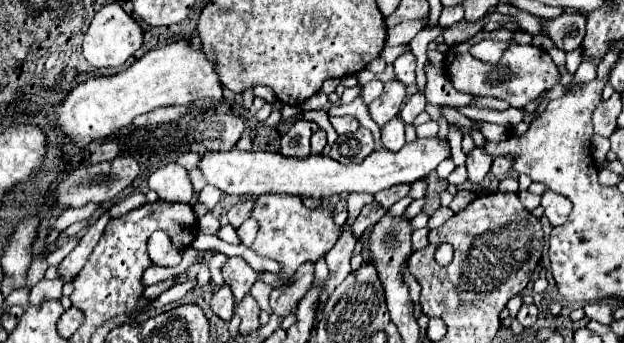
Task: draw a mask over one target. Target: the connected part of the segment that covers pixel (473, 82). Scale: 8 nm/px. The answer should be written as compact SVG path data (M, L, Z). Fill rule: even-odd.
M480 32L472 39L464 41L464 43L458 43L458 45L452 45L446 53L446 59L444 59L444 67L446 67L446 73L448 73L448 79L452 81L452 85L462 91L462 93L470 93L470 95L476 95L476 97L496 97L496 99L504 99L508 101L512 107L518 107L522 109L528 101L540 97L542 91L554 87L558 83L558 69L554 65L554 61L550 59L550 55L538 47L532 47L532 45L508 45L508 49L504 51L504 55L500 57L498 63L490 65L490 63L482 63L482 61L476 61L472 55L470 55L470 47L474 43L478 43L483 39L488 39L488 32Z

